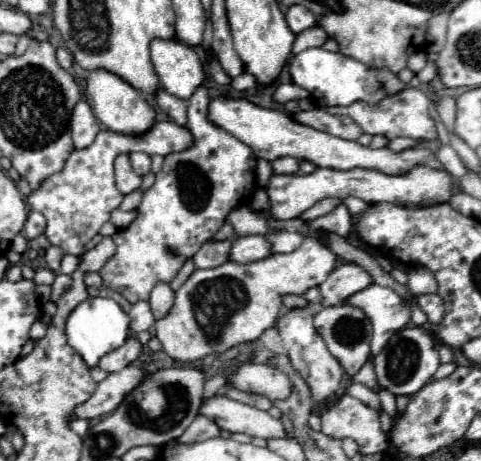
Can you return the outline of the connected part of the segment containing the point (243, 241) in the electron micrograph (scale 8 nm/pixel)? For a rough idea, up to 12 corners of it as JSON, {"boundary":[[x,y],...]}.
{"boundary":[[263,235],[239,237],[231,261],[251,263],[269,257],[271,245]]}

